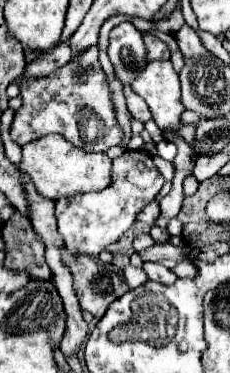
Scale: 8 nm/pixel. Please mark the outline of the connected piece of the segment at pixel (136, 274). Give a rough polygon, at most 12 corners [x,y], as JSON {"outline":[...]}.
{"outline":[[127,265],[125,281],[131,289],[149,279],[141,267]]}

